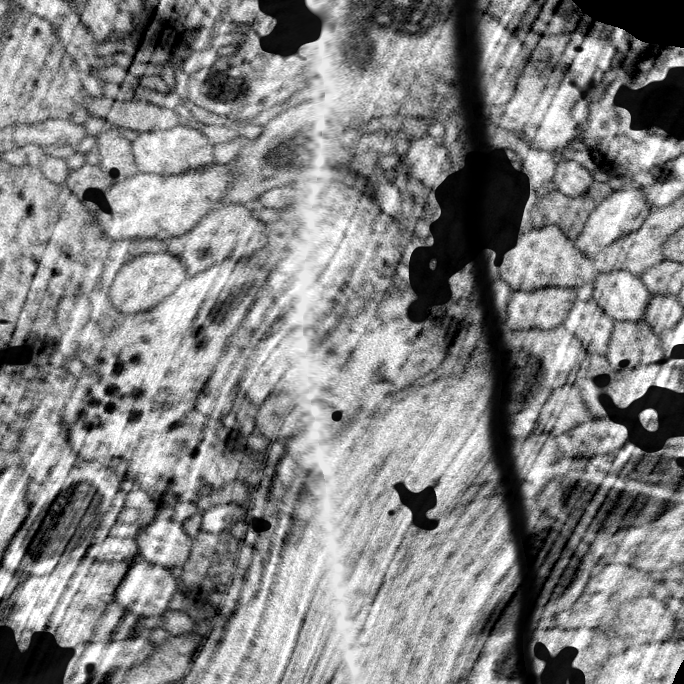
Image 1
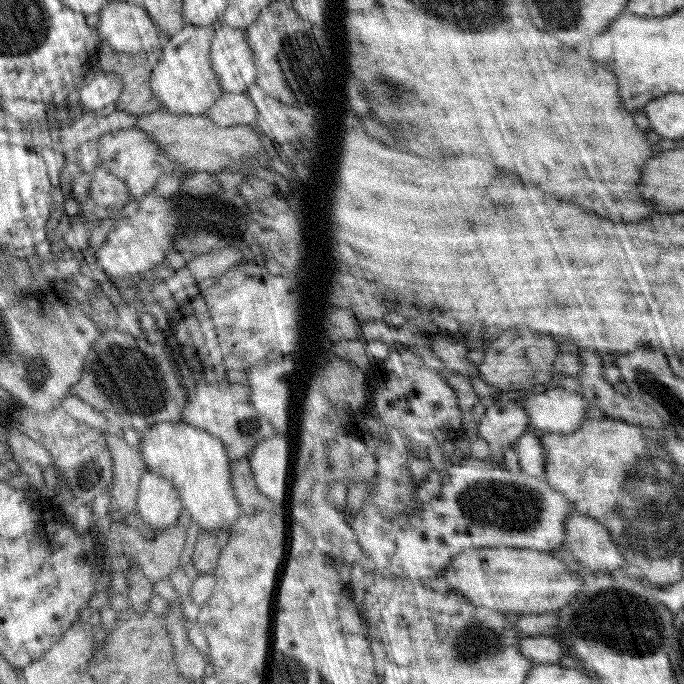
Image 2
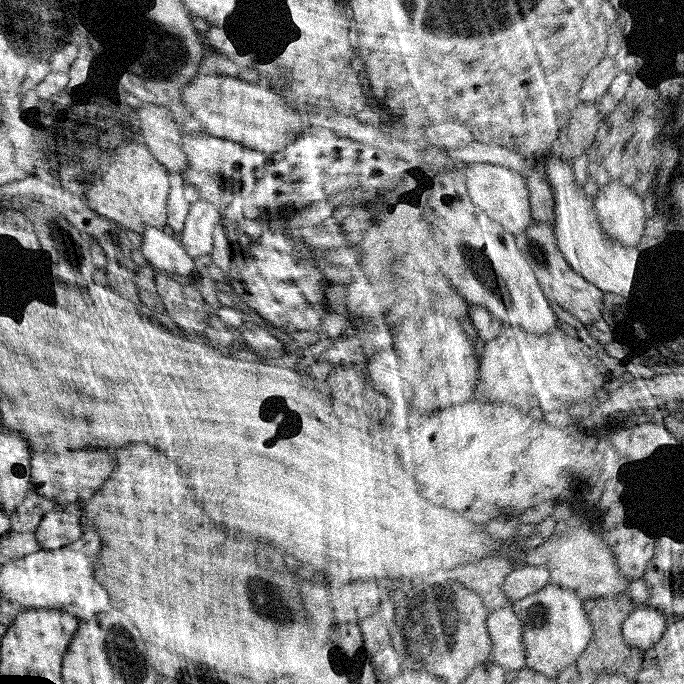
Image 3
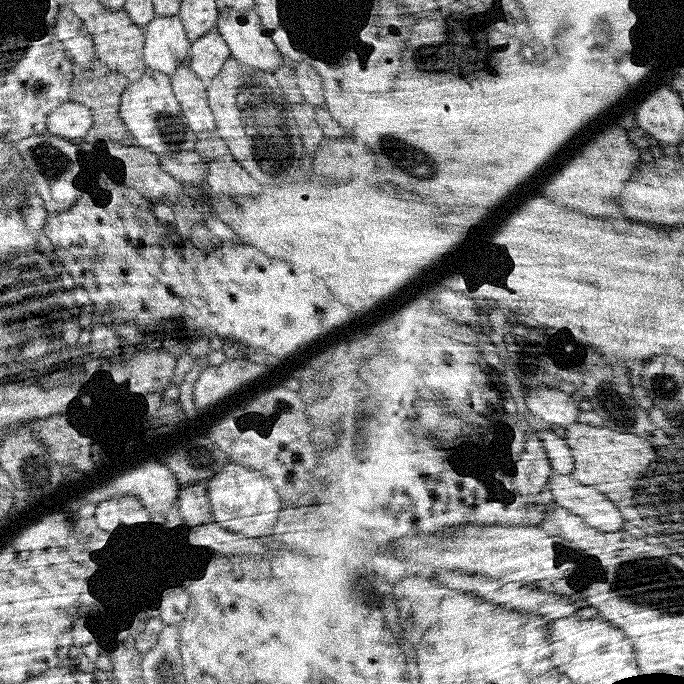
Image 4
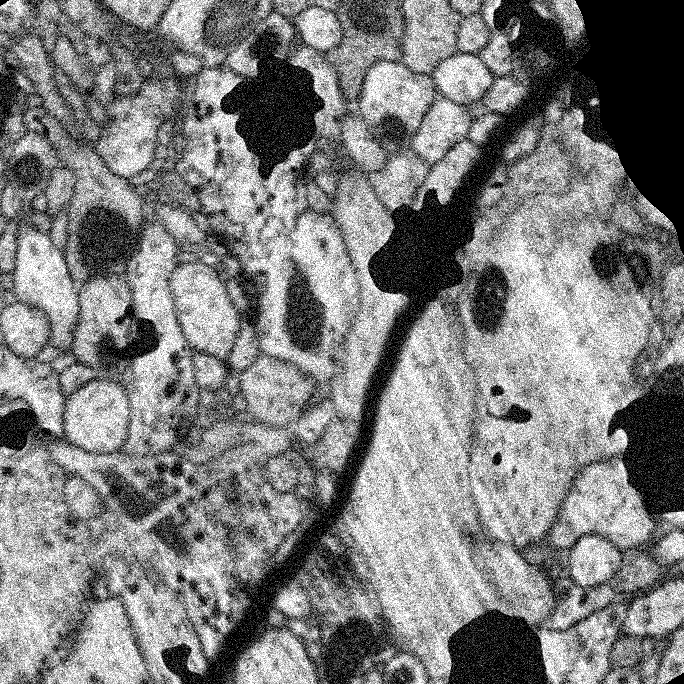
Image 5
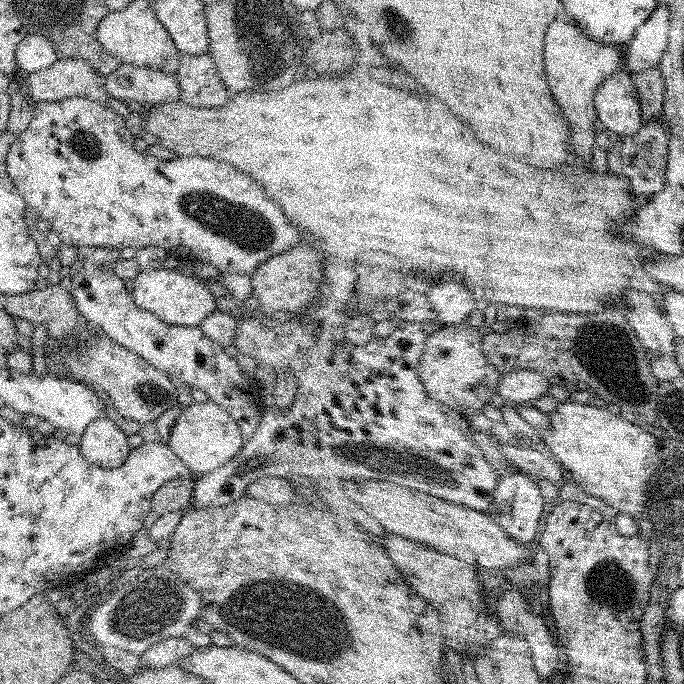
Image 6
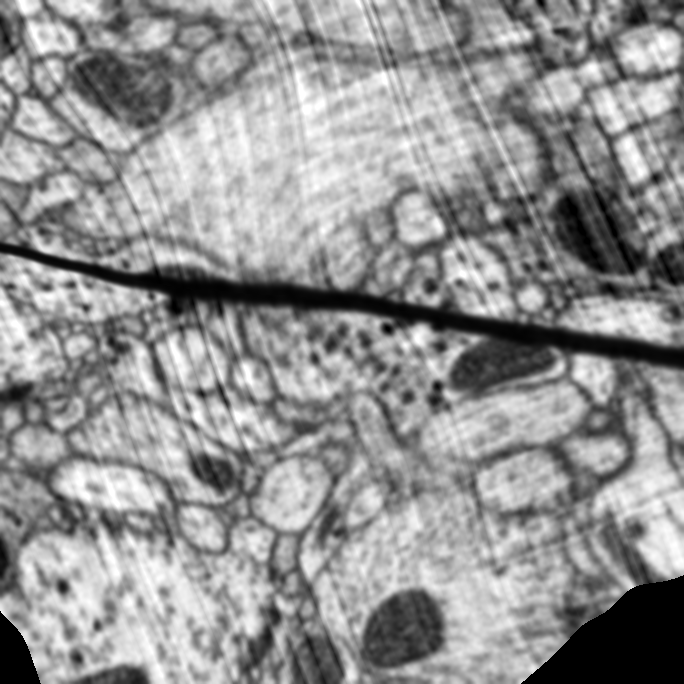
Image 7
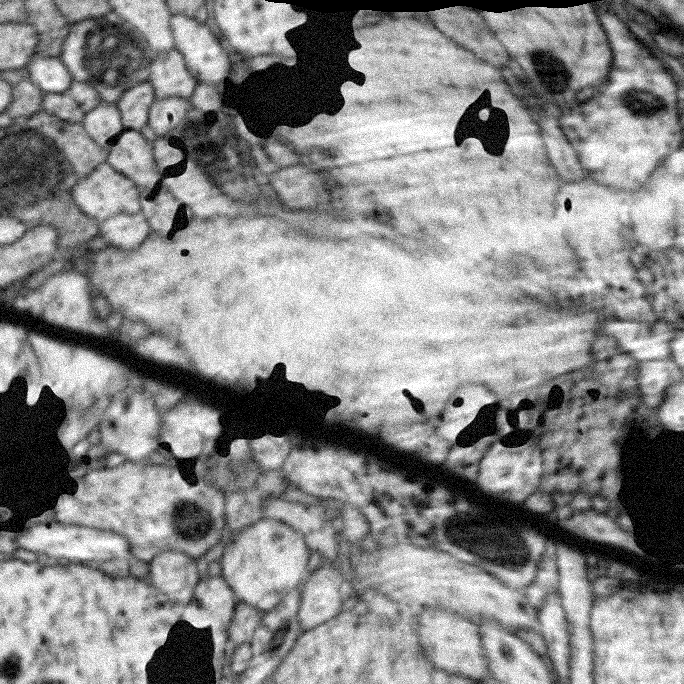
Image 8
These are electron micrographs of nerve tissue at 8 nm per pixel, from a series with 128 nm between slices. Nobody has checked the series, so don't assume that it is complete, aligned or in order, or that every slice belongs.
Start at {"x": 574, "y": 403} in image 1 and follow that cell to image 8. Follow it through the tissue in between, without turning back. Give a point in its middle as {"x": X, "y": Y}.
{"x": 169, "y": 77}

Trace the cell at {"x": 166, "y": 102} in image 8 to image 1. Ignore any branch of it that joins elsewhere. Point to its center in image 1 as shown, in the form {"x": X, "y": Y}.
{"x": 593, "y": 329}

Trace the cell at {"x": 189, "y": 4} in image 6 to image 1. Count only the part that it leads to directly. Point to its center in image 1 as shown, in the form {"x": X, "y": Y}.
{"x": 550, "y": 308}

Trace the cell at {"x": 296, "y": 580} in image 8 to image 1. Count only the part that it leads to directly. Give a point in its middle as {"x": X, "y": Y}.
{"x": 142, "y": 284}

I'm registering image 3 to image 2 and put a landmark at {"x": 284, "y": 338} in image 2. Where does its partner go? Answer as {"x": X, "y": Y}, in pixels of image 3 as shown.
{"x": 524, "y": 349}

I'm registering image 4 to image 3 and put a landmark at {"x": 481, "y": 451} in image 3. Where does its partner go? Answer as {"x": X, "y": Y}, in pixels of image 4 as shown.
{"x": 294, "y": 323}

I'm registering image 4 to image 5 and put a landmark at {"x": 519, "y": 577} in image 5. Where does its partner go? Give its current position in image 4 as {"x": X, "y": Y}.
{"x": 642, "y": 197}

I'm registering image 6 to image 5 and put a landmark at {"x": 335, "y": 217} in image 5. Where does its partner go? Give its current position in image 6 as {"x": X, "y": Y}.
{"x": 197, "y": 152}

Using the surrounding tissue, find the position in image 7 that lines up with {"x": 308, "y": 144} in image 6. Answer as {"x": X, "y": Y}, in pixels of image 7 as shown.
{"x": 236, "y": 161}

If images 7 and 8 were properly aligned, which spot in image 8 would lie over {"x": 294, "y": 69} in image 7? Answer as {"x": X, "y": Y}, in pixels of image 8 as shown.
{"x": 380, "y": 244}

